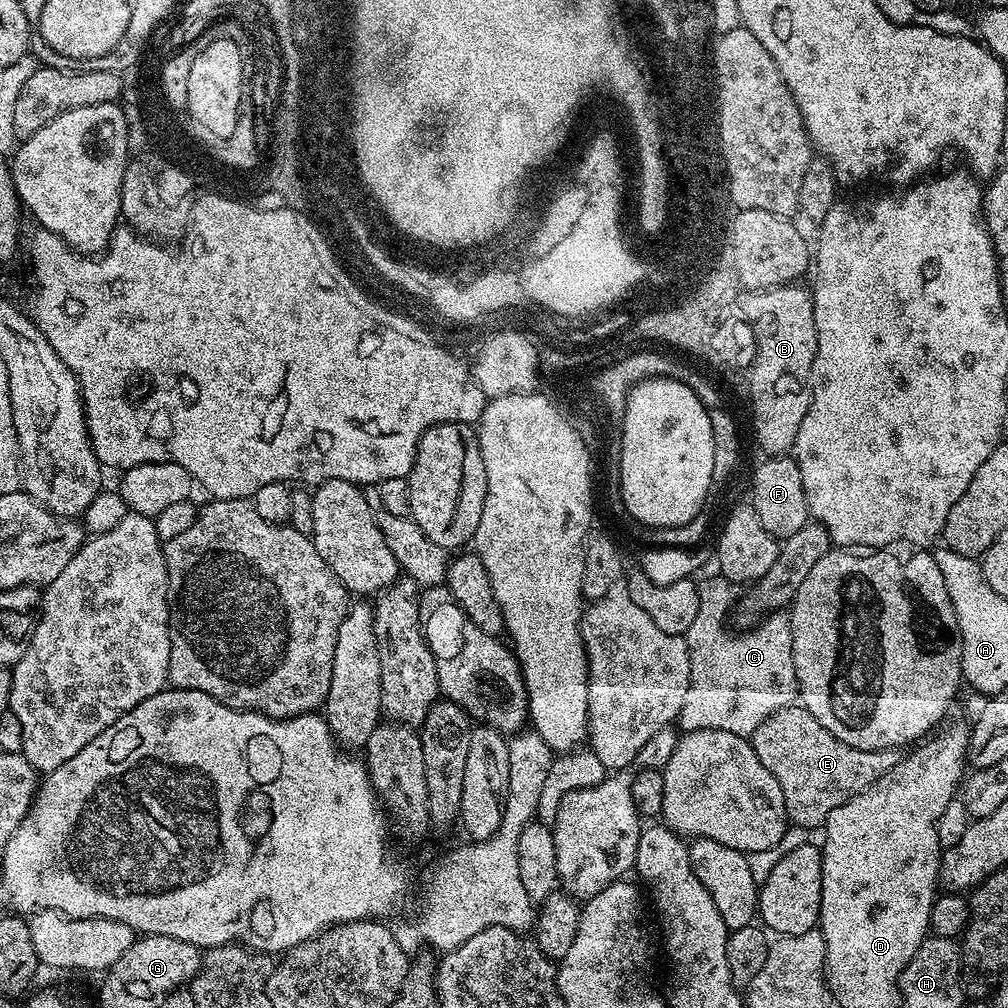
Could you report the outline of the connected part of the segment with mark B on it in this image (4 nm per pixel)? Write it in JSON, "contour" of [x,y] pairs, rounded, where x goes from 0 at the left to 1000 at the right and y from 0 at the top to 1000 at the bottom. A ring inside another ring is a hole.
{"contour":[[[797,281],[778,282],[775,286],[760,286],[757,290],[742,290],[735,293],[734,308],[739,321],[742,322],[745,332],[748,334],[748,356],[744,362],[744,372],[742,377],[742,389],[746,392],[746,425],[750,428],[750,440],[758,447],[759,453],[776,452],[785,449],[790,443],[792,435],[792,423],[796,423],[796,415],[800,415],[800,407],[804,407],[806,398],[806,364],[810,354],[810,324],[808,323],[808,300],[806,299],[805,289],[801,285],[797,286]]]}

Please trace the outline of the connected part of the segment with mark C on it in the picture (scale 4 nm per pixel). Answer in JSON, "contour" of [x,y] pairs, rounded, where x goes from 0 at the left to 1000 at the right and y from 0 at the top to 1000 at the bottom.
{"contour":[[[709,573],[710,575],[694,575],[692,582],[694,584],[694,596],[692,597],[692,610],[688,613],[688,617],[685,621],[685,625],[680,627],[679,636],[683,639],[683,648],[685,649],[685,681],[681,685],[681,696],[677,700],[673,711],[673,718],[676,718],[679,726],[688,726],[688,724],[696,724],[703,722],[704,724],[720,724],[724,728],[732,728],[733,730],[742,732],[748,724],[752,724],[752,720],[756,720],[756,716],[760,716],[760,712],[764,712],[764,708],[768,708],[772,704],[783,701],[791,693],[792,680],[790,677],[790,666],[788,665],[788,649],[786,648],[786,616],[781,610],[766,609],[761,613],[755,614],[751,623],[746,623],[743,627],[734,627],[729,631],[726,627],[718,624],[718,610],[727,603],[731,598],[731,584],[723,579],[717,573]]]}

